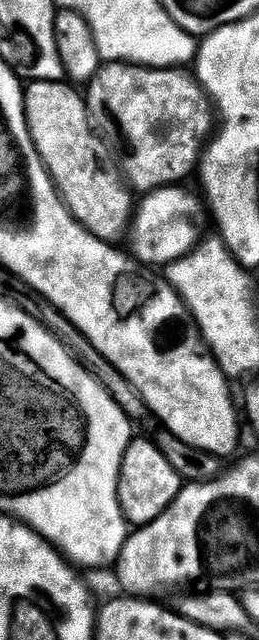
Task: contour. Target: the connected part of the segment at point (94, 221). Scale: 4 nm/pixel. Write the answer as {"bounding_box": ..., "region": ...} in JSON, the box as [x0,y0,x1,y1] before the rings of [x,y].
{"bounding_box":[24,80,135,244],"region":[[[33,80],[24,87],[29,135],[61,201],[68,206],[77,223],[99,240],[117,244],[124,234],[126,237],[134,221],[135,194],[127,185],[118,163],[112,157],[108,158],[110,147],[99,137],[90,119],[86,99],[82,95],[80,98],[72,88],[65,80]]]}

